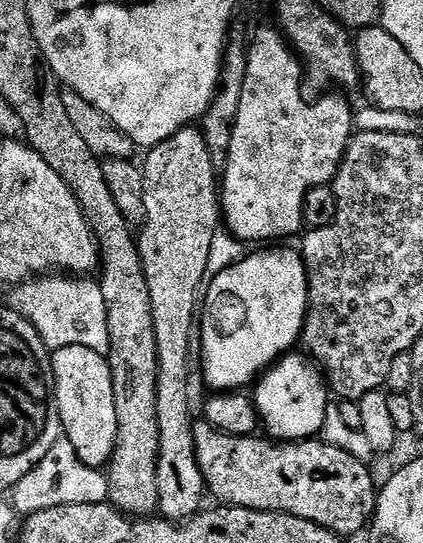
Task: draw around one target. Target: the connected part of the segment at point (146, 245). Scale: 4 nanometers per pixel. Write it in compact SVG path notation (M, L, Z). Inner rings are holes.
M196 128L179 130L162 144L147 151L148 159L142 162L146 184L146 216L138 234L140 259L150 288L150 308L154 312L154 340L158 342L158 511L159 517L169 522L182 522L199 514L205 505L206 487L200 465L196 459L192 428L192 402L188 399L188 365L194 362L194 334L192 325L198 322L198 307L202 302L202 287L206 282L206 264L216 230L222 226L222 194L218 189L218 168L212 163L210 148L203 133Z

